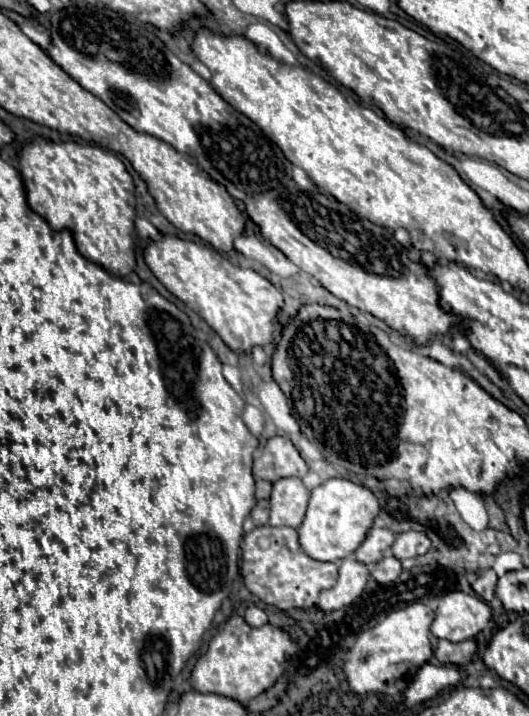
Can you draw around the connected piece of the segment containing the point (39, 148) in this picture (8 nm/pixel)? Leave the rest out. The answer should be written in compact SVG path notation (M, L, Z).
M34 139L30 141L30 145L26 145L22 149L22 155L20 155L20 173L24 177L24 187L26 187L26 197L28 197L28 205L48 221L48 225L58 231L60 227L62 229L70 229L72 235L74 235L74 241L76 241L76 247L80 251L80 255L84 255L88 261L104 267L110 275L114 277L122 277L122 279L128 279L130 273L134 273L136 269L136 185L134 185L134 179L132 175L128 173L126 165L110 151L102 149L102 147L96 147L96 145L78 145L78 143L50 143L46 139Z

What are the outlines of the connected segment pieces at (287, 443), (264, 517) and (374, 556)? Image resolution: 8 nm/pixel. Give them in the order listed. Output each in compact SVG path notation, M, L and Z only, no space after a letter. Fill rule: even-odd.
M288 437L268 439L262 455L254 461L254 475L264 481L278 481L282 477L304 477L308 465Z
M260 503L252 509L252 521L254 521L254 525L266 525L268 523L268 507L264 503Z
M372 527L364 539L364 543L354 551L356 561L370 565L376 563L378 559L382 559L382 555L388 553L388 549L392 547L396 535L390 529L376 529Z

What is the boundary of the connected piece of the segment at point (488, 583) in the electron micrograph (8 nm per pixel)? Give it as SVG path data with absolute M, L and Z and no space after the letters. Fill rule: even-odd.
M486 569L486 571L472 583L472 589L476 591L478 597L482 597L486 603L490 603L490 601L496 597L496 595L494 595L496 581L498 581L498 577L496 577L494 569Z

